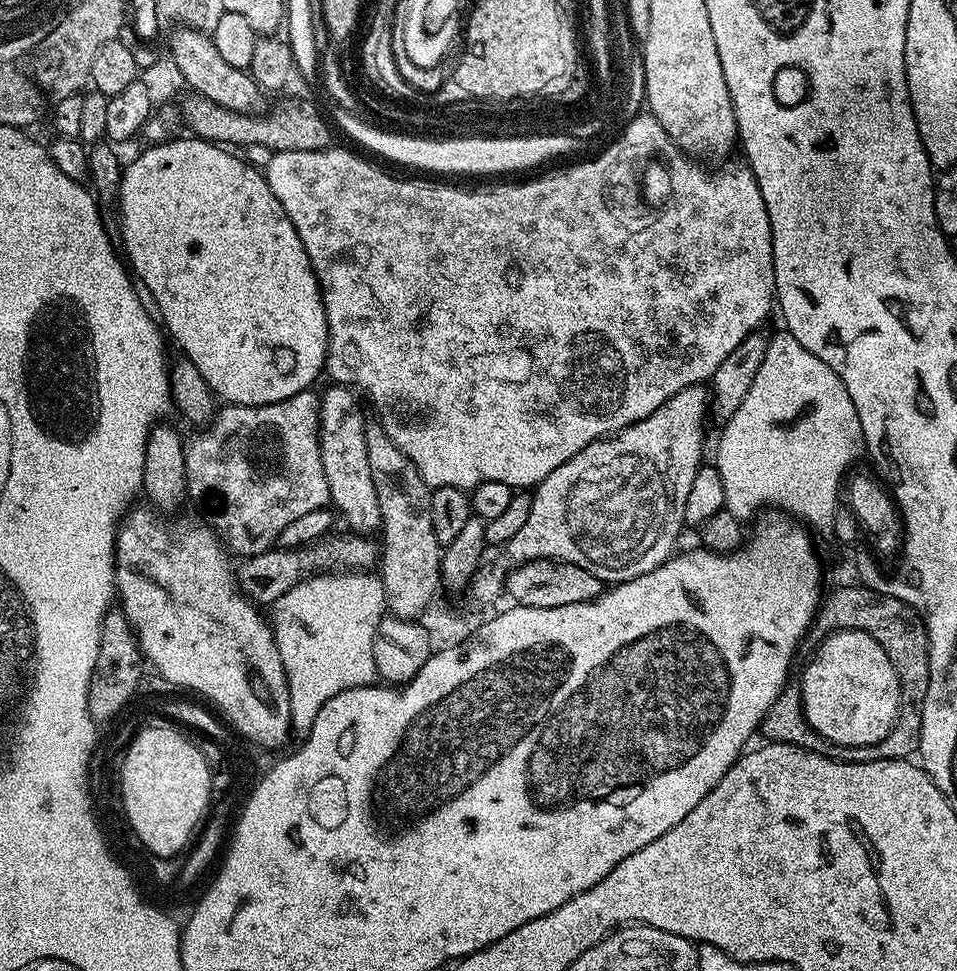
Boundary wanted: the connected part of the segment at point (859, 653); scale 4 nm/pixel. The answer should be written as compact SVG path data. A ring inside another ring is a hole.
M839 629L825 635L799 677L808 725L827 743L865 748L886 738L900 712L901 686L886 650L864 631Z

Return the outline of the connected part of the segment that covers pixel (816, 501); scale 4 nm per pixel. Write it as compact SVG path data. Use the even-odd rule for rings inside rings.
M779 331L768 336L766 358L762 358L762 366L758 366L758 374L754 374L742 406L723 425L714 466L720 472L722 490L726 490L725 509L734 518L751 521L763 504L772 504L768 506L803 522L809 529L828 530L835 518L836 495L839 492L841 495L846 473L865 451L862 422L858 422L858 410L854 410L846 386L842 386L842 378L822 358L814 358L794 334Z

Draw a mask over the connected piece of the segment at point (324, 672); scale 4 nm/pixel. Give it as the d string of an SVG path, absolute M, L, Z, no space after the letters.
M329 570L323 574L312 574L300 580L288 593L282 594L271 605L270 611L272 633L288 683L292 726L297 733L307 734L311 730L314 718L318 718L318 712L326 706L326 702L330 702L330 698L351 688L365 688L368 684L377 683L374 638L386 615L384 587L379 575L367 571Z

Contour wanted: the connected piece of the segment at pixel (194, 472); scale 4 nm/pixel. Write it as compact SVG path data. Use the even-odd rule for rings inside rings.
M315 391L299 392L288 400L262 406L228 404L201 432L201 436L189 439L184 449L186 492L204 504L211 527L233 553L241 552L241 557L247 558L267 552L290 522L310 514L310 510L329 507L330 486L320 453L320 398Z

